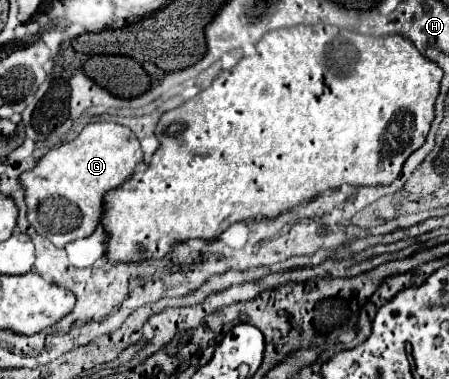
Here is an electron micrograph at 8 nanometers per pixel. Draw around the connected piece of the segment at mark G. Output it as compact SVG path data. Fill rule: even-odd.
M108 121L86 125L76 139L50 149L34 169L20 175L26 189L28 221L58 249L92 235L104 215L104 195L128 181L138 163L142 163L142 149L132 129Z

